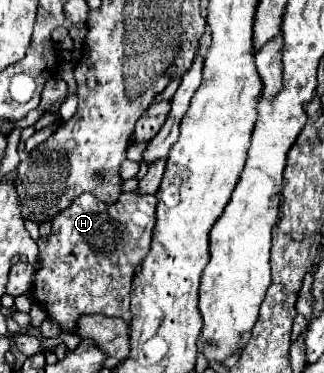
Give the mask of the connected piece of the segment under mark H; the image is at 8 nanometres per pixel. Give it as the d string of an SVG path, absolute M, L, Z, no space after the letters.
M137 190L123 192L115 204L105 204L93 194L81 194L77 196L77 200L73 200L69 208L61 210L51 220L51 234L37 238L39 268L33 276L31 298L39 306L43 306L53 322L59 324L61 332L73 334L73 328L77 328L77 316L85 314L117 316L125 322L131 320L131 276L141 266L141 260L145 260L145 252L149 252L155 224L155 208L157 198L153 194L141 194Z

